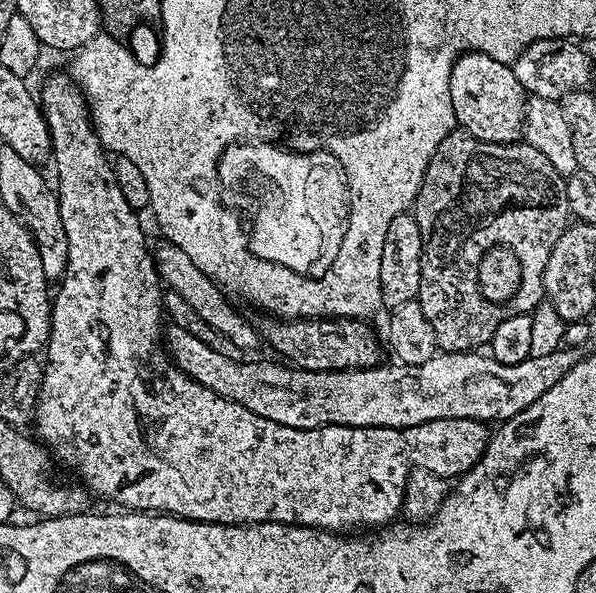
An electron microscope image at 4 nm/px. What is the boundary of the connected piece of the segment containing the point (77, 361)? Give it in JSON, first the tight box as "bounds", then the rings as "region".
{"bounds":[34,76,490,534],"region":[[[71,76],[52,77],[41,89],[38,89],[40,108],[44,110],[44,122],[48,125],[48,133],[52,137],[51,160],[56,160],[56,182],[54,188],[60,199],[62,227],[66,227],[66,243],[68,244],[68,262],[62,278],[60,290],[55,290],[51,298],[52,329],[48,332],[46,348],[48,361],[43,362],[44,382],[38,395],[36,416],[34,418],[35,436],[50,450],[53,458],[60,461],[68,469],[77,473],[79,484],[89,494],[105,497],[113,501],[113,506],[123,507],[128,511],[157,511],[162,515],[184,517],[188,521],[208,521],[212,525],[261,525],[267,521],[283,525],[305,525],[311,529],[326,529],[330,533],[343,534],[345,531],[368,531],[373,527],[383,527],[395,522],[404,508],[404,492],[408,477],[414,469],[425,469],[445,479],[459,478],[460,474],[470,471],[474,463],[486,451],[490,440],[490,429],[478,419],[434,419],[414,427],[391,429],[390,427],[342,427],[327,425],[321,429],[295,429],[282,423],[274,423],[274,419],[262,419],[262,415],[254,415],[254,411],[246,411],[242,403],[234,403],[230,399],[222,399],[222,395],[214,395],[210,387],[202,387],[202,383],[194,383],[190,375],[186,375],[172,362],[162,344],[162,324],[166,314],[162,300],[162,282],[156,271],[156,263],[150,252],[150,245],[144,242],[144,229],[140,226],[137,210],[122,199],[122,191],[114,180],[112,161],[106,152],[105,142],[101,134],[92,126],[90,106],[80,91],[79,85]]]}

